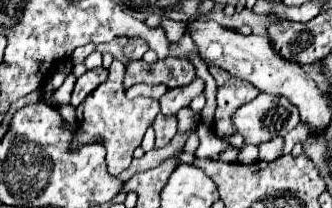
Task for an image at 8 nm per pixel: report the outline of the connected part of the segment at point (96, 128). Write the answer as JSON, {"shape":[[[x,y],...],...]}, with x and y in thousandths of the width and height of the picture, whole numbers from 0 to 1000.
{"shape":[[[340,293],[328,322],[328,370],[310,409],[298,409],[238,514],[232,514],[232,591],[238,630],[220,668],[220,716],[238,716],[268,688],[304,678],[322,716],[322,813],[334,841],[358,841],[370,813],[389,803],[407,707],[425,697],[443,611],[461,601],[467,563],[479,553],[479,486],[449,466],[383,476],[370,418],[377,313],[364,293]]]}

